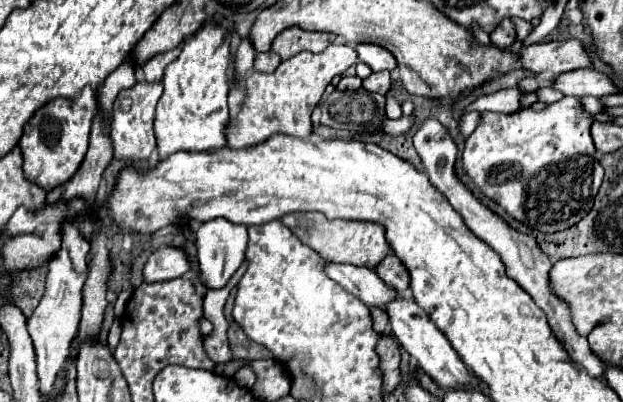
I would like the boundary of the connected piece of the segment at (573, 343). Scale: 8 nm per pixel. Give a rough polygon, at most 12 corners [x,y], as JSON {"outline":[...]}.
{"outline":[[427,119],[413,145],[431,183],[545,311],[571,361],[605,365],[549,291],[551,261],[455,177],[457,145]]}

